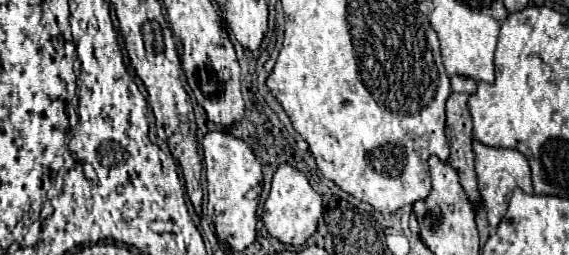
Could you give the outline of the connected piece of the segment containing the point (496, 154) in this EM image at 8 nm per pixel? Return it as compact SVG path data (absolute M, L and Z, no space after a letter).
M474 140L474 154L476 154L476 176L478 176L478 188L482 194L482 202L484 202L490 226L496 228L508 210L508 198L514 188L522 188L528 194L534 192L532 178L530 178L530 166L528 166L528 160L518 150L490 148L476 140Z

